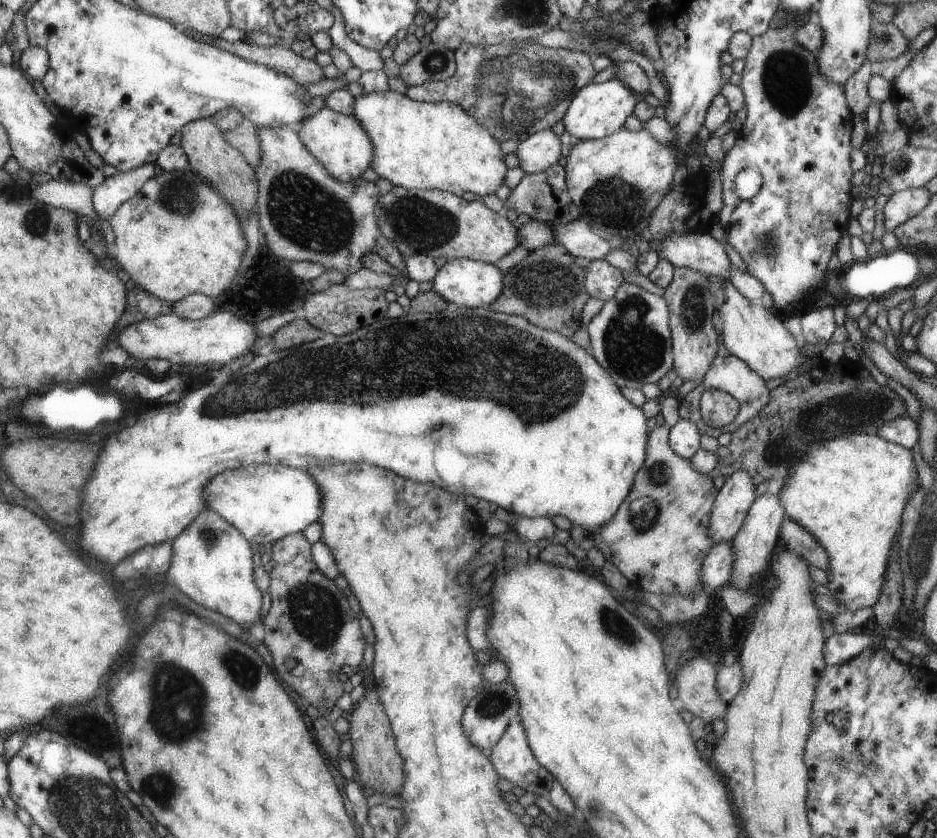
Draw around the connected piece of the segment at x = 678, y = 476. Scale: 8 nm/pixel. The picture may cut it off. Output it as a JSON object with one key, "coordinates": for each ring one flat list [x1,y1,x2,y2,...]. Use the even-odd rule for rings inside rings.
{"coordinates":[[664,423,652,430,649,446,646,448,645,464,637,472,632,491,622,500,621,508,616,514,589,535,594,540,595,547,605,556,605,560,626,576,631,586,653,594,692,594,704,589,702,562,714,545,708,532,708,524,719,491,714,488,714,481,709,475,696,472,690,460,673,451,668,439,670,428,671,426]]}

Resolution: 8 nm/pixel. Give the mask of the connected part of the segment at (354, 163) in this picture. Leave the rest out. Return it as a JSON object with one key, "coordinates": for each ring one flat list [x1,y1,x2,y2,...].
{"coordinates":[[324,105,307,120,302,120,296,131,302,139,302,144,307,145,309,151,318,158,318,162,322,162,324,168,336,180,352,183,353,180,361,179,362,174,373,163,373,141,370,140,369,132,366,132,364,125,352,114,337,113]]}

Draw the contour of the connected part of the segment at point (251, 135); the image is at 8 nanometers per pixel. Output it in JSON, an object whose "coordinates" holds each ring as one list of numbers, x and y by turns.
{"coordinates":[[244,122,237,126,232,131,223,132,226,142,232,145,232,148,237,148,255,167,260,164,262,158,262,148,260,148,260,138,258,138,258,130,254,123]]}

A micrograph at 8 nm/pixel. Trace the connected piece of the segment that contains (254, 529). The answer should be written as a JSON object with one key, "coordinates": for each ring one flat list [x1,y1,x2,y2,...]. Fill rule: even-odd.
{"coordinates":[[252,464,238,470,228,470,214,476,204,488,206,509,217,512,240,530,246,540,254,544,268,544,290,534,300,532,322,516,322,491,310,474,302,469,284,466,283,464]]}

